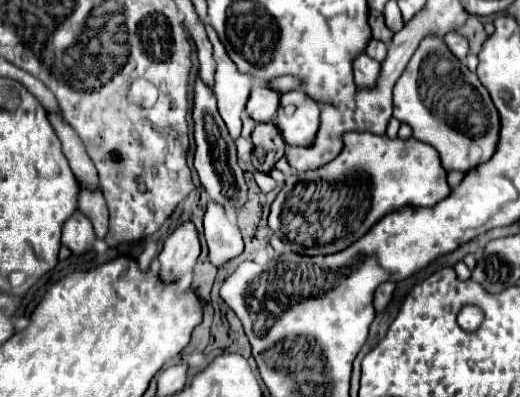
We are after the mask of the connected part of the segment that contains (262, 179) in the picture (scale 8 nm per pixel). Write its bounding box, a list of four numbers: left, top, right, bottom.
[255,170,275,194]

